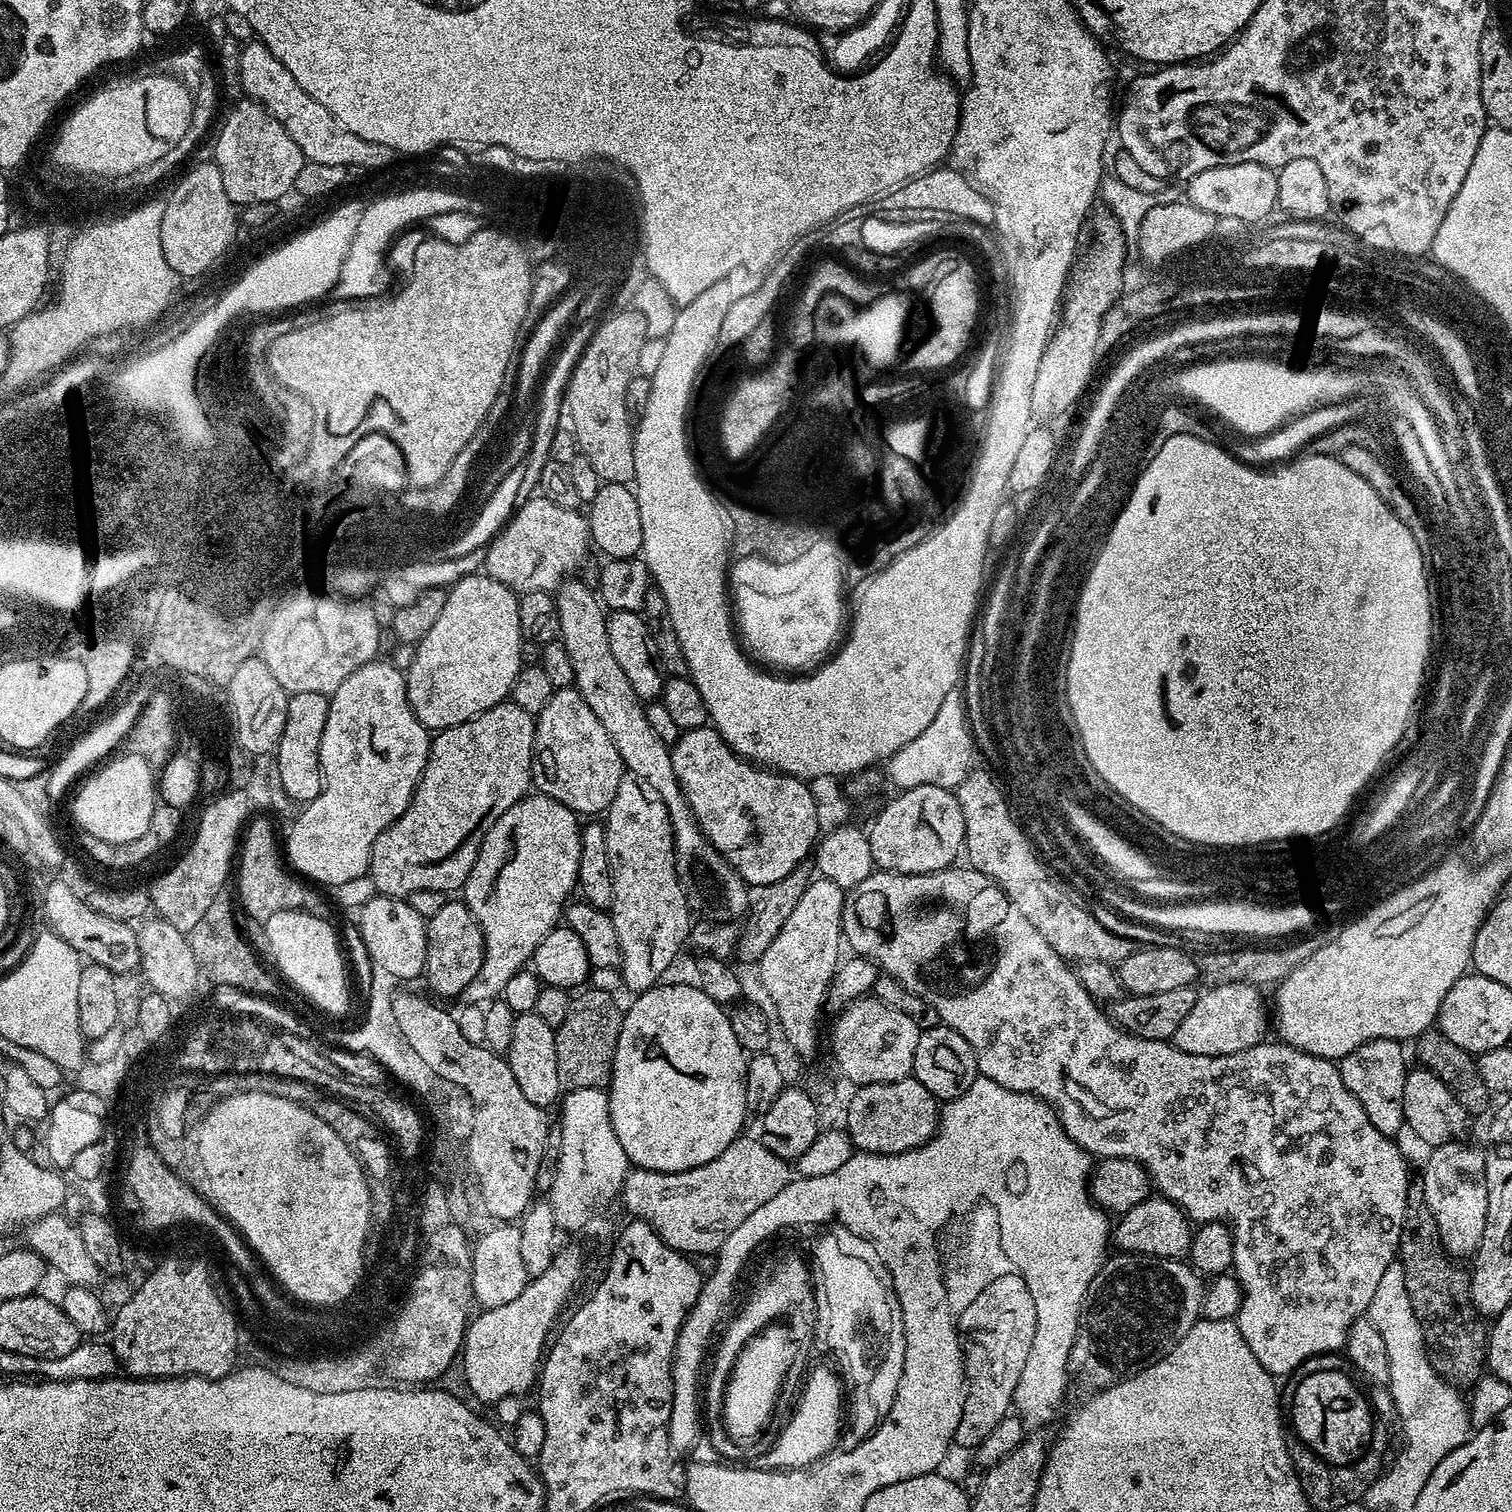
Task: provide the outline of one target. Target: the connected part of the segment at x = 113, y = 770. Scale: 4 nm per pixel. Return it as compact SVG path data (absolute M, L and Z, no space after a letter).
M120 754L117 760L114 759L101 763L84 781L89 780L80 789L79 787L75 789L76 797L72 800L72 816L76 819L77 829L80 832L94 834L94 838L102 838L102 842L111 844L134 842L134 838L146 834L146 826L150 826L150 818L158 803L158 780L154 775L154 769L142 758Z

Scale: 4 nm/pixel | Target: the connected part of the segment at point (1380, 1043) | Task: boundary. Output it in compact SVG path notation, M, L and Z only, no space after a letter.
M1378 1038L1366 1041L1338 1061L1342 1082L1346 1082L1346 1090L1350 1090L1354 1098L1358 1098L1362 1110L1366 1110L1366 1118L1374 1122L1374 1130L1382 1130L1382 1134L1391 1137L1397 1135L1399 1128L1405 1127L1402 1086L1410 1071L1410 1064L1404 1061L1404 1048L1405 1045L1399 1040Z

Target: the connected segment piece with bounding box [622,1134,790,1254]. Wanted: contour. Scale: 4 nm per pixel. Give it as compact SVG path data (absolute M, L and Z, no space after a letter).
M747 1134L741 1135L718 1158L706 1162L702 1166L694 1166L690 1170L681 1172L651 1172L645 1168L629 1171L624 1180L622 1201L632 1211L631 1215L637 1220L645 1220L656 1233L675 1252L693 1254L692 1252L709 1252L715 1254L720 1251L722 1242L738 1225L746 1222L762 1202L770 1202L778 1190L788 1185L790 1179L789 1161L778 1158L764 1145L763 1139L751 1140Z

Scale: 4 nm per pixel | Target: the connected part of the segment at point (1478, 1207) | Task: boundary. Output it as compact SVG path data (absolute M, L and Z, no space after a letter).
M1449 1142L1435 1145L1424 1164L1424 1173L1418 1176L1418 1182L1424 1187L1424 1201L1434 1214L1434 1222L1438 1226L1440 1242L1447 1255L1453 1258L1460 1256L1471 1257L1480 1244L1482 1229L1486 1227L1486 1202L1488 1201L1488 1187L1484 1173L1484 1152L1481 1149L1471 1148L1464 1142Z

